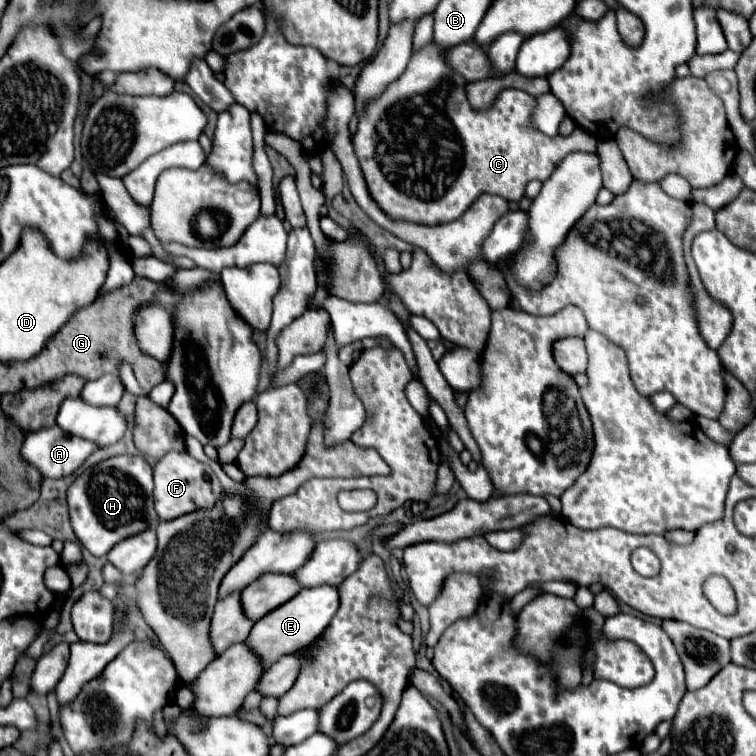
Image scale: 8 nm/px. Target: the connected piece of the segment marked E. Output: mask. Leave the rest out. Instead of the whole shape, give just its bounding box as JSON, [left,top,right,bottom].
[246,584,340,668]

